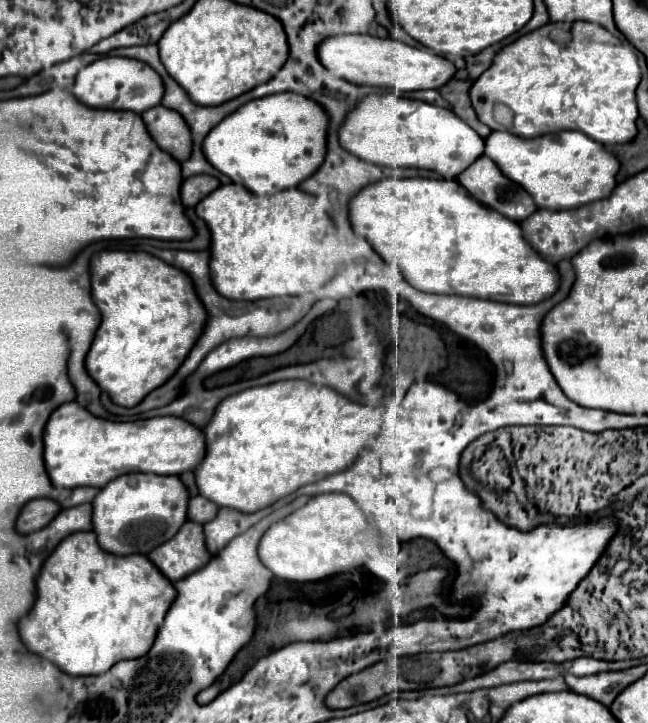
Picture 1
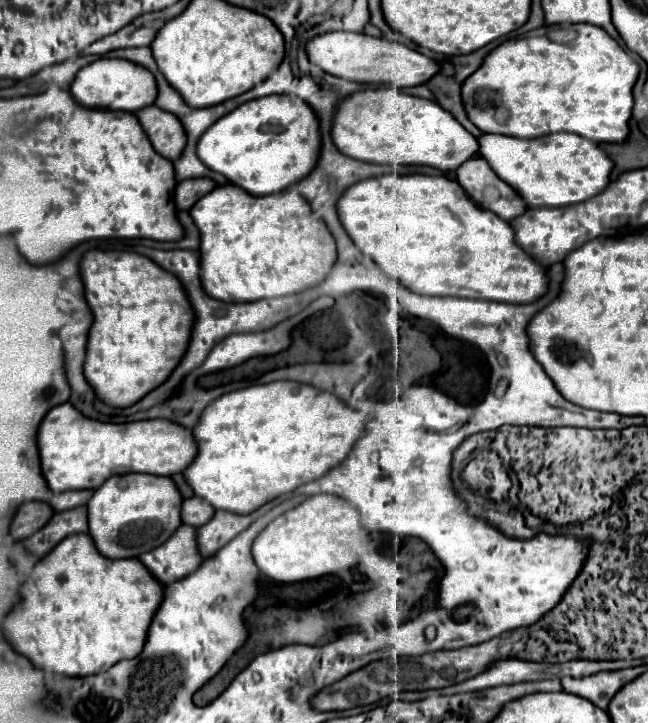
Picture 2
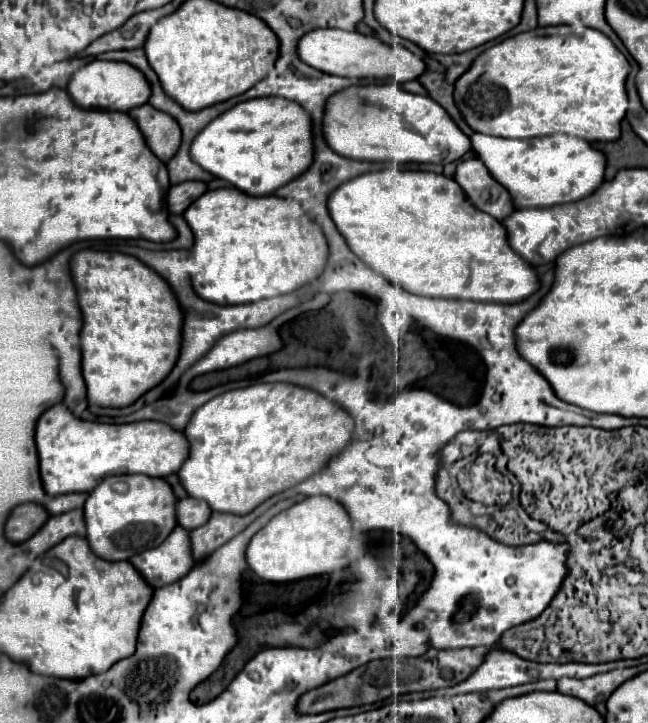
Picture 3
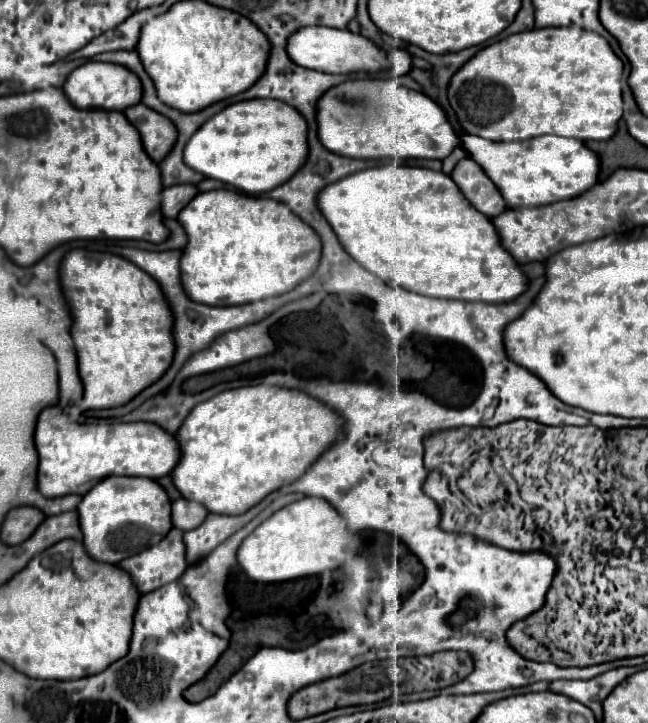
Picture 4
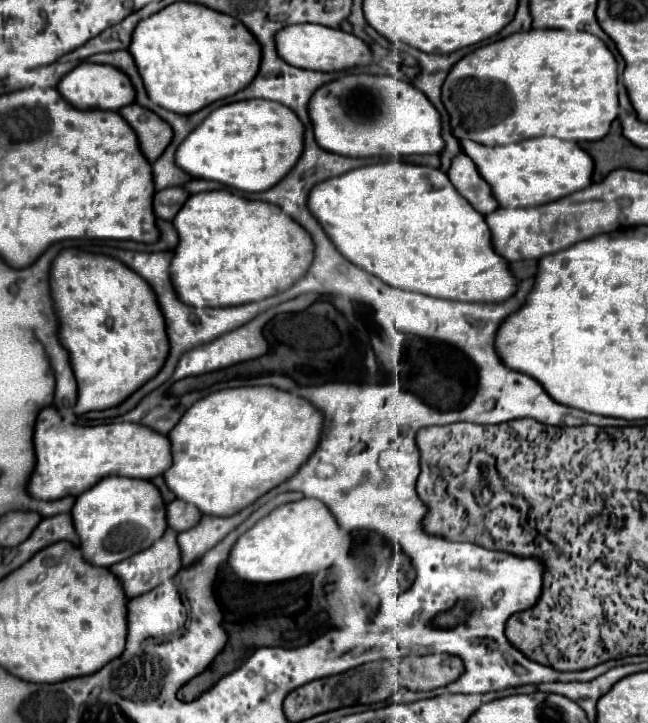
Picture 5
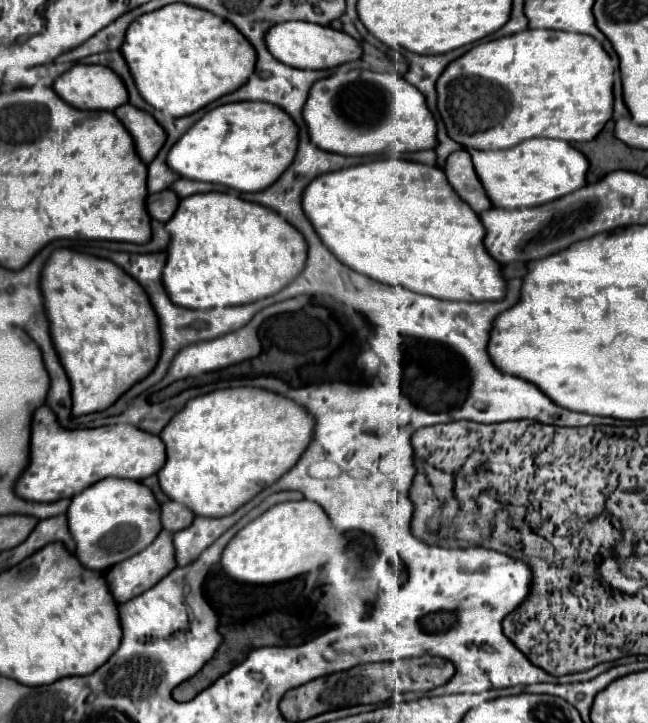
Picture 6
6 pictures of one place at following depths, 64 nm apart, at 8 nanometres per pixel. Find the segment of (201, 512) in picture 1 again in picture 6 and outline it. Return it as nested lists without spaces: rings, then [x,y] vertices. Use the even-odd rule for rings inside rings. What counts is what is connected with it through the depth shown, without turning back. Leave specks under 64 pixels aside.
[[[166,502],[162,504],[162,512],[160,512],[160,522],[162,528],[168,532],[178,532],[180,528],[186,528],[190,522],[194,520],[194,514],[184,508],[184,504],[176,504],[176,502]]]

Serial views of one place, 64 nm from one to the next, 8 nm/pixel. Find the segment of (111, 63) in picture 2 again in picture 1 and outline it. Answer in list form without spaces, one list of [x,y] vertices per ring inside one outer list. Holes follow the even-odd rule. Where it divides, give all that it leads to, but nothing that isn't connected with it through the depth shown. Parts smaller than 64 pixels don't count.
[[[104,56],[96,62],[82,68],[76,76],[72,94],[90,108],[110,108],[110,110],[132,110],[136,114],[142,114],[148,108],[154,108],[160,104],[160,96],[164,94],[164,88],[160,84],[160,76],[148,68],[144,62],[136,62],[132,58],[116,58],[116,56]],[[140,80],[146,80],[142,86]]]

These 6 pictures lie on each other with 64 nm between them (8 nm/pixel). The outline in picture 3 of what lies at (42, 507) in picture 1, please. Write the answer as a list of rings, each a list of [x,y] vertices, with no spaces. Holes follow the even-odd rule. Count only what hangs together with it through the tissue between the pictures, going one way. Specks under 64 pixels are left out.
[[[20,504],[12,510],[8,522],[6,522],[6,538],[14,544],[28,540],[32,532],[38,532],[38,528],[48,520],[48,512],[40,504]]]

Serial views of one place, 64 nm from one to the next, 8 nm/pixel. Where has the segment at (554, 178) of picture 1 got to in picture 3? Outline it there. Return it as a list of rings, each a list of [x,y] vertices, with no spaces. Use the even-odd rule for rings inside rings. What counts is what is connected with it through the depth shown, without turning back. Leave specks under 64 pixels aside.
[[[472,134],[470,140],[472,152],[476,152],[480,160],[484,160],[488,172],[510,192],[516,208],[544,208],[564,202],[576,202],[592,194],[604,180],[604,154],[576,136],[552,134],[528,140],[504,140],[484,134]]]

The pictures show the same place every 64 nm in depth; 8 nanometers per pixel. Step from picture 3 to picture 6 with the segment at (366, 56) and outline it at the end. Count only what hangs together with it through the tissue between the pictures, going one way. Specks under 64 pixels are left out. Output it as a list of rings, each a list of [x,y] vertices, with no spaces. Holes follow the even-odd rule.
[[[298,20],[274,24],[270,30],[266,30],[264,42],[266,42],[268,52],[276,60],[280,60],[286,66],[294,66],[294,68],[324,70],[324,68],[334,68],[334,66],[340,66],[344,62],[350,62],[350,60],[356,60],[362,56],[360,44],[354,38],[350,38],[348,34],[338,32],[330,26],[298,22]]]

